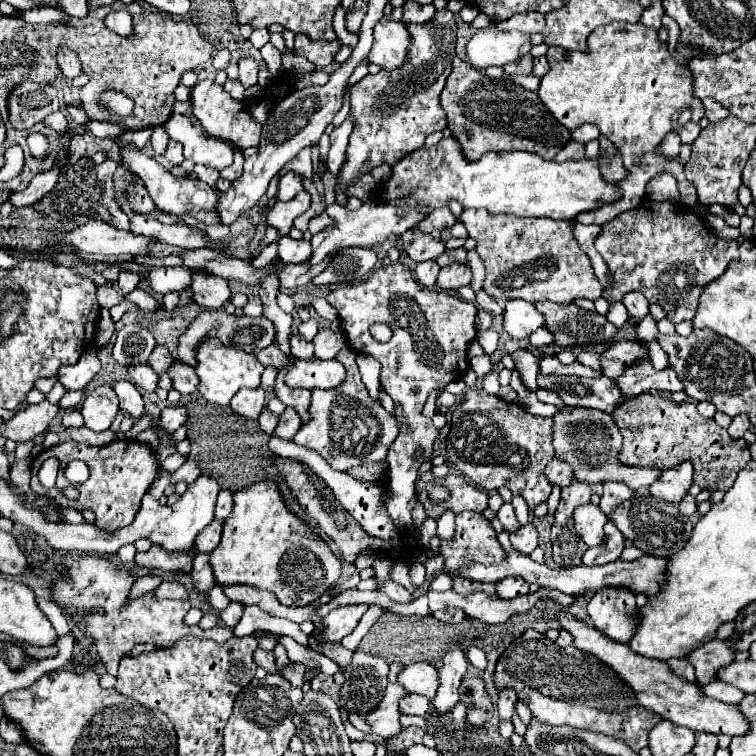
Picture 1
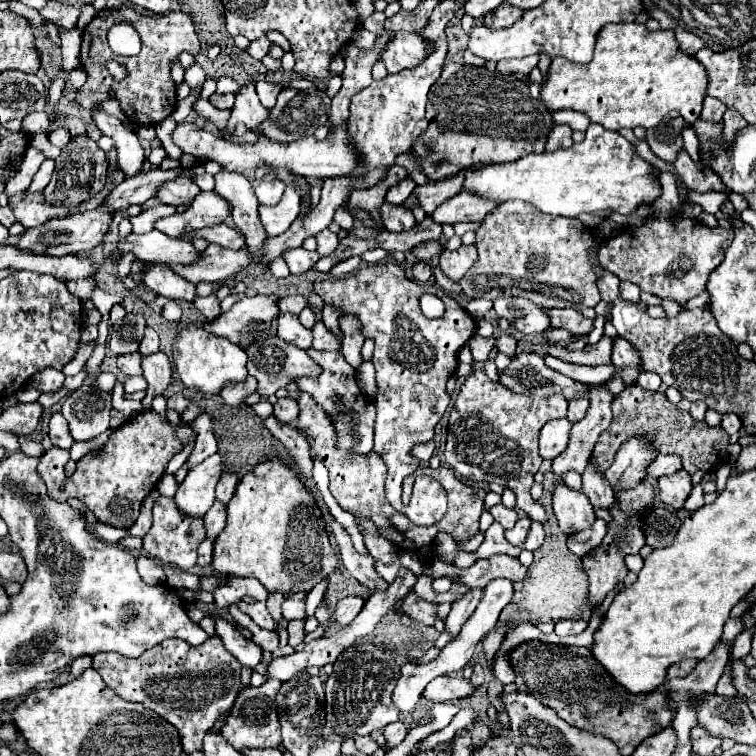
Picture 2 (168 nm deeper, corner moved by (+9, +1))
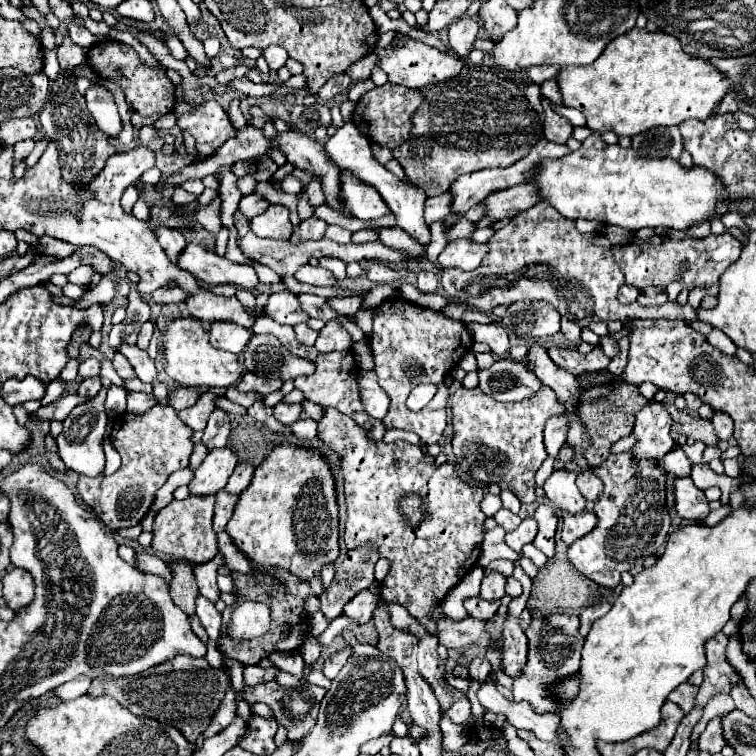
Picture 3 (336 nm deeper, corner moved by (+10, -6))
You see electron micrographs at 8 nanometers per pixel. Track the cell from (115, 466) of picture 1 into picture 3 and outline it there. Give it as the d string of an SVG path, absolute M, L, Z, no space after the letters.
M154 405L142 415L122 413L116 419L110 441L118 447L122 465L110 477L78 477L76 489L82 501L98 515L98 519L112 531L122 527L134 527L142 521L154 501L154 493L166 483L166 479L188 465L192 453L192 429L182 423L172 407Z

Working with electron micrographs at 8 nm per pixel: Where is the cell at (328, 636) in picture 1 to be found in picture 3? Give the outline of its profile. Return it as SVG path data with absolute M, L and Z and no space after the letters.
M364 589L354 599L350 599L350 603L344 607L344 615L358 623L368 623L372 619L372 611L376 609L376 605L376 595Z

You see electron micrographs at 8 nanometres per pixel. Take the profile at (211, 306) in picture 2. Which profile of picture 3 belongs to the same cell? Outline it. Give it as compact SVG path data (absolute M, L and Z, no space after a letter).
M216 321L210 325L210 345L236 355L242 353L242 349L250 341L250 335L250 329L240 327L232 321Z

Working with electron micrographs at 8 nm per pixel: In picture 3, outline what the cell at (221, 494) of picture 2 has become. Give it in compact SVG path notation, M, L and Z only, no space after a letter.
M240 463L240 465L234 469L234 473L230 475L230 479L228 479L228 483L226 483L224 489L226 489L230 495L240 495L240 493L248 487L248 483L250 483L250 479L252 479L252 473L254 473L254 467L252 467L252 465Z

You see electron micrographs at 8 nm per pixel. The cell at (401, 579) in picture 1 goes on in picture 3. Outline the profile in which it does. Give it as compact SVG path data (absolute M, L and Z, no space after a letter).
M501 559L501 560L495 560L491 562L488 566L484 567L483 569L484 575L496 571L500 572L506 577L509 577L513 574L514 571L514 565L512 561Z

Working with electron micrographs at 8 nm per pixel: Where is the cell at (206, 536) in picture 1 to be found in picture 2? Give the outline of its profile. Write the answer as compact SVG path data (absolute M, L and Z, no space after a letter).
M215 502L203 518L205 518L207 536L215 538L225 528L225 522L227 522L227 506L221 504L221 502Z

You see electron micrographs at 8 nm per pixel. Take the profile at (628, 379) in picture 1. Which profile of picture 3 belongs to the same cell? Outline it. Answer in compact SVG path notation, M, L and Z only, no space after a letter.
M600 337L600 347L602 347L602 351L604 351L610 359L614 359L614 357L620 353L618 343L616 343L612 337Z

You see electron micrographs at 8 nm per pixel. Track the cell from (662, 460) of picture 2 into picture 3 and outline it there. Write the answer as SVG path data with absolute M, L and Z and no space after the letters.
M674 449L668 455L664 455L664 459L660 459L658 465L668 475L674 475L674 477L688 477L690 475L690 467L692 467L682 449Z

